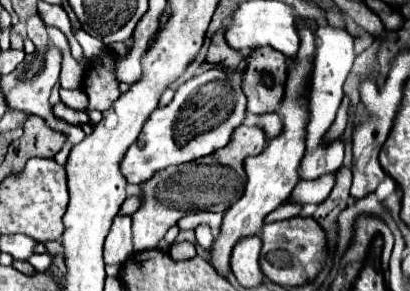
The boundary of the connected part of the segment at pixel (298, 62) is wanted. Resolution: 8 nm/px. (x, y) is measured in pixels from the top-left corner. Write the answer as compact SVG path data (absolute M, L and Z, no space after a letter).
M299 19L297 31L301 37L301 45L299 45L297 55L291 59L293 65L289 67L285 97L283 97L281 109L279 109L283 129L277 137L273 137L265 145L265 149L259 155L245 159L245 173L247 173L245 191L243 191L241 199L227 209L227 213L223 217L221 233L215 239L215 245L211 251L211 265L221 275L229 273L229 255L231 255L233 245L241 237L255 235L257 231L261 231L265 215L271 213L273 209L277 209L281 203L285 203L287 197L291 195L291 189L299 181L299 163L305 155L305 137L307 137L307 123L309 123L309 79L313 73L313 59L315 59L315 51L317 51L317 45L315 45L317 23L313 19Z

